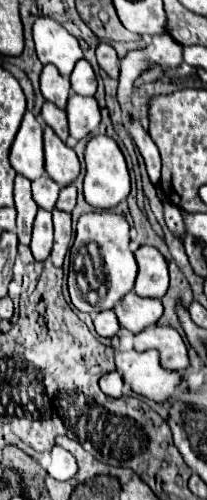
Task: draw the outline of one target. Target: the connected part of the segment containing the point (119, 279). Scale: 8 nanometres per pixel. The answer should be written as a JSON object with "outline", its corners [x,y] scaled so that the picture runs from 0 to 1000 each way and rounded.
{"outline":[[[546,424],[401,428],[362,456],[362,488],[343,496],[333,592],[372,620],[469,628],[536,620],[604,588],[643,580],[662,552],[662,524],[623,500],[623,448],[594,432]]]}

